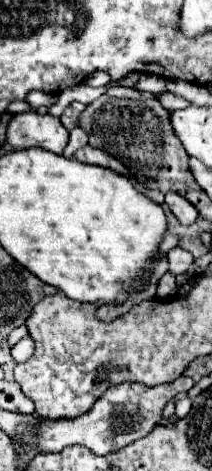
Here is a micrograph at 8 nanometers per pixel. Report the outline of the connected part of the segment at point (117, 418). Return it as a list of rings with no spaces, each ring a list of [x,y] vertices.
[[[178,377],[172,383],[164,383],[164,385],[156,385],[156,387],[146,387],[142,383],[120,383],[114,385],[112,389],[108,389],[108,393],[104,393],[104,397],[100,397],[100,401],[96,401],[96,405],[76,417],[76,419],[58,419],[58,421],[44,421],[40,427],[40,435],[34,443],[22,443],[18,437],[16,439],[16,449],[20,449],[20,453],[26,447],[38,447],[44,453],[54,453],[60,451],[68,445],[84,445],[88,449],[92,449],[96,455],[106,455],[112,451],[118,451],[122,447],[126,447],[128,443],[148,435],[154,425],[158,425],[162,421],[162,409],[164,405],[178,393],[186,393],[188,389],[192,389],[194,381],[190,377]]]

